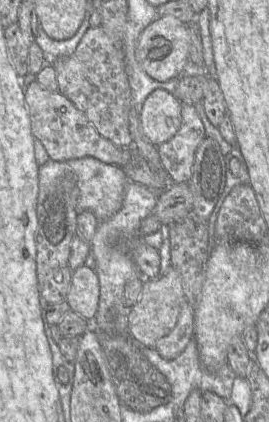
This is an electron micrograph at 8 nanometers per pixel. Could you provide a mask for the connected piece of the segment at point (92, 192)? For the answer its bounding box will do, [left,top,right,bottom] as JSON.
[35,157,128,230]

